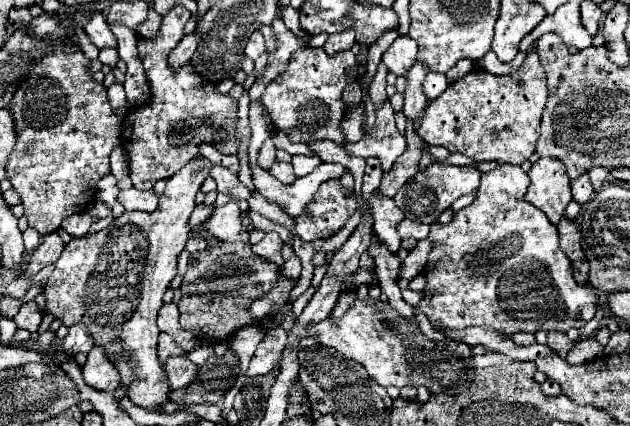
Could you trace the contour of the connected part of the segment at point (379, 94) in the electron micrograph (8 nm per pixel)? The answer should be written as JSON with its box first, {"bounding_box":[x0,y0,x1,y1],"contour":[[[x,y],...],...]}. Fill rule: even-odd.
{"bounding_box":[369,61,389,109],"contour":[[[381,61],[377,65],[377,73],[375,73],[375,77],[371,79],[371,85],[369,85],[369,97],[371,97],[373,105],[375,105],[375,109],[379,107],[379,103],[387,101],[387,95],[385,95],[385,77],[387,77],[387,73],[389,73],[389,69]]]}

